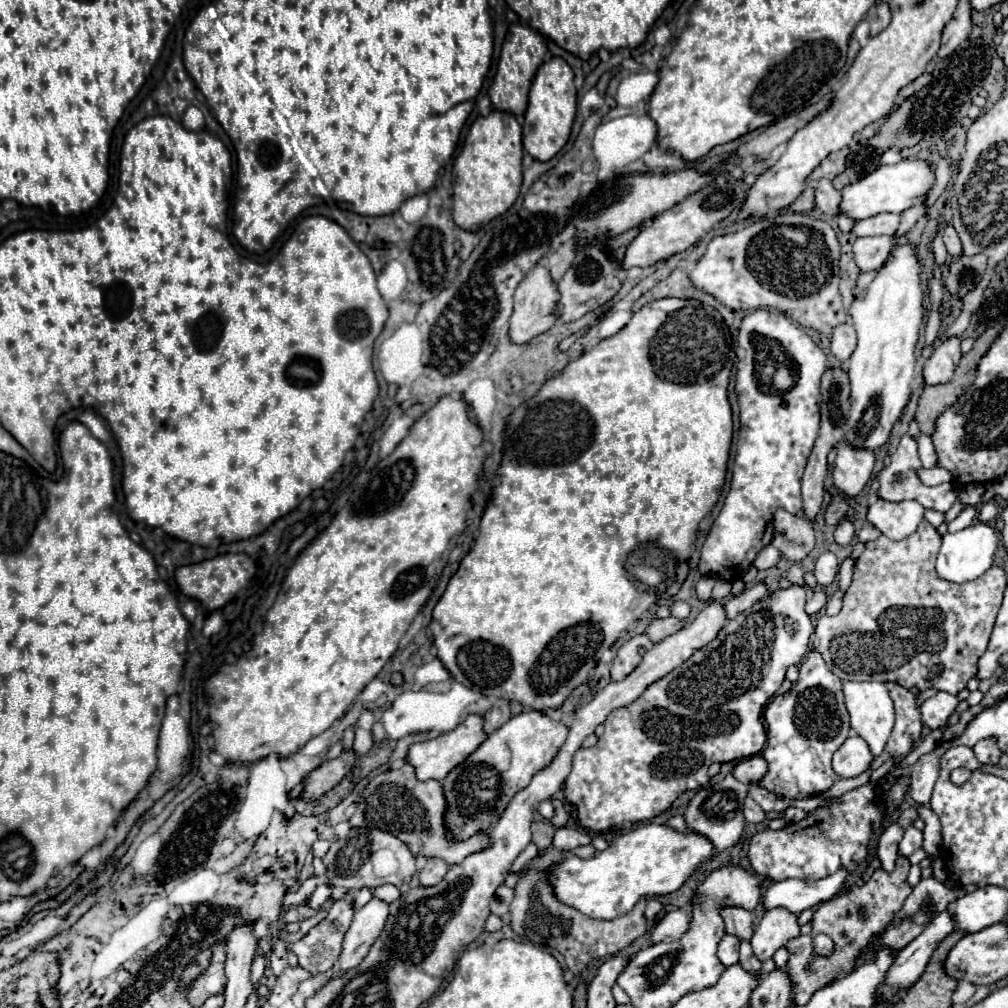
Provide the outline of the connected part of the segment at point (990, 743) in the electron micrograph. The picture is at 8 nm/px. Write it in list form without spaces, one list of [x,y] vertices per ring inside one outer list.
[[[993,738],[981,740],[981,742],[973,748],[973,752],[975,752],[975,756],[977,756],[977,760],[979,760],[981,764],[991,764],[991,766],[997,766],[997,764],[999,764],[1001,752],[999,752],[999,748],[997,748],[997,744],[995,744]]]

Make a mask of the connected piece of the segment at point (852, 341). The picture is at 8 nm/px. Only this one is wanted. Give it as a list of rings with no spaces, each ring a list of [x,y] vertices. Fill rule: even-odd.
[[[849,322],[835,326],[833,338],[831,338],[831,352],[835,354],[835,358],[839,362],[847,362],[849,360],[849,356],[855,352],[855,344],[857,344],[855,328]]]

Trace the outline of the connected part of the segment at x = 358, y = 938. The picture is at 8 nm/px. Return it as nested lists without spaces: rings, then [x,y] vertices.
[[[377,898],[369,900],[363,908],[355,912],[353,924],[343,940],[337,976],[343,976],[343,972],[349,972],[351,968],[357,968],[363,962],[363,956],[367,956],[371,944],[379,938],[379,932],[383,932],[387,916],[389,906]]]

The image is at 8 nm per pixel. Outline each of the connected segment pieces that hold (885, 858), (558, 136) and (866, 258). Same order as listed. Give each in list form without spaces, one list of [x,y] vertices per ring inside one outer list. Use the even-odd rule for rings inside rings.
[[[891,824],[883,830],[877,846],[877,856],[881,860],[881,866],[891,872],[895,868],[895,860],[899,856],[899,840],[903,838],[903,828],[899,824]]]
[[[563,58],[543,62],[533,78],[523,124],[523,148],[537,162],[549,162],[569,142],[571,126],[577,116],[577,88],[573,80],[575,76]]]
[[[889,236],[857,238],[855,246],[853,246],[853,252],[855,252],[855,260],[857,260],[857,266],[861,268],[861,272],[879,268],[879,264],[887,258],[889,248],[891,248],[891,238]]]

